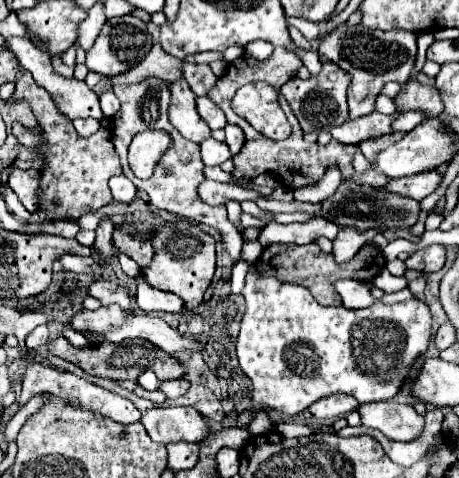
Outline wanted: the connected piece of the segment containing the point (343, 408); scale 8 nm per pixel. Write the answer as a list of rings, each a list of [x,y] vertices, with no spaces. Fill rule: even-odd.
[[[335,394],[335,396],[327,396],[319,402],[315,402],[309,412],[319,418],[319,420],[325,420],[325,418],[341,418],[353,410],[357,410],[359,402],[349,396],[349,394]]]

